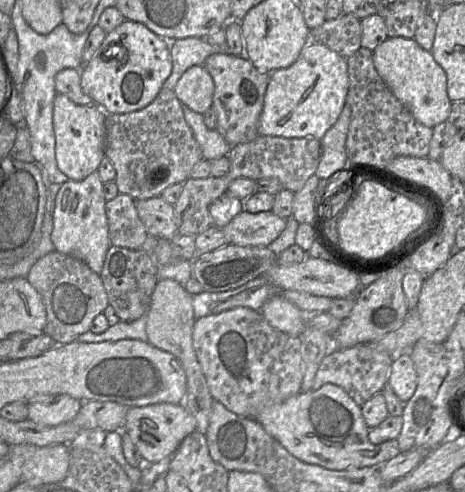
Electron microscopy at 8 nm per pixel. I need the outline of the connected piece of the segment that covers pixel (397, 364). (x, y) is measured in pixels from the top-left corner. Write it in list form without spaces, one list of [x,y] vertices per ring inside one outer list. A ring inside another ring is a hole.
[[[409,351],[394,357],[388,385],[403,402],[407,402],[415,393],[417,387],[417,373]]]

